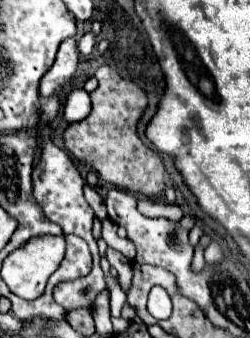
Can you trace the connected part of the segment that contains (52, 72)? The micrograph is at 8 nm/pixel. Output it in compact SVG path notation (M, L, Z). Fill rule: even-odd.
M71 37L61 43L59 55L57 55L53 67L39 81L39 97L43 97L43 99L51 97L61 85L65 85L73 77L77 65L79 65L79 51L77 51L75 39Z

